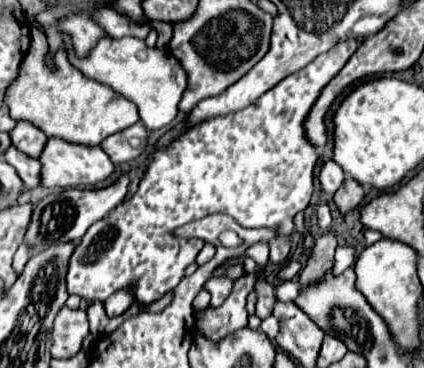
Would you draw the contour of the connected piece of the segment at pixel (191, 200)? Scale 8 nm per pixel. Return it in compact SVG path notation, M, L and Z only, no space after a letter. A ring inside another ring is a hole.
M355 40L335 44L331 50L309 62L303 70L283 78L251 106L211 122L203 122L175 140L169 150L155 152L137 194L129 202L117 206L109 218L95 222L77 244L69 262L67 292L87 300L103 302L123 286L137 286L135 296L141 304L159 300L177 286L177 282L183 278L185 266L195 262L195 256L205 244L201 239L178 239L173 235L173 230L209 214L227 214L233 216L243 228L275 228L279 236L289 236L295 230L293 218L297 212L305 210L313 194L313 166L317 162L317 150L305 138L303 120L323 86L341 70L341 66L345 66L355 50Z

